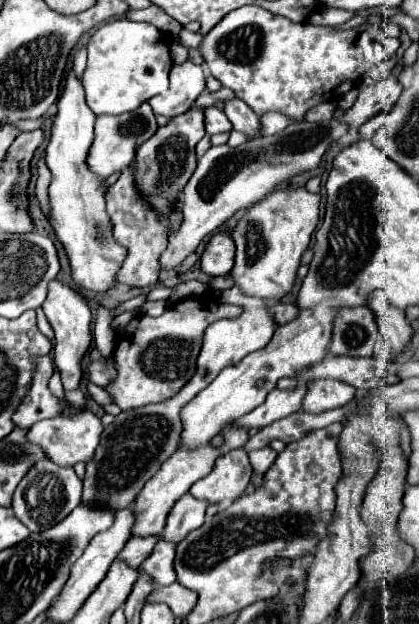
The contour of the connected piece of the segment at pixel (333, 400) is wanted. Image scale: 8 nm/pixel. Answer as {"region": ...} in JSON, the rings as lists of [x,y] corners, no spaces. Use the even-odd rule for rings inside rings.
{"region":[[[320,378],[320,380],[308,380],[308,390],[302,402],[304,412],[324,412],[332,408],[340,408],[354,400],[356,388],[332,378]]]}

